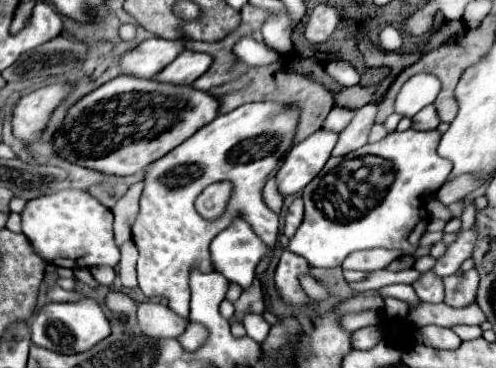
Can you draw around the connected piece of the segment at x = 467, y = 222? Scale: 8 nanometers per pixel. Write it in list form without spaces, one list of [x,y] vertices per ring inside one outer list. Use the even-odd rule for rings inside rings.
[[[471,201],[469,206],[463,211],[463,214],[460,218],[462,221],[462,227],[460,230],[469,229],[474,225],[476,212],[477,209],[475,208],[474,201]]]

